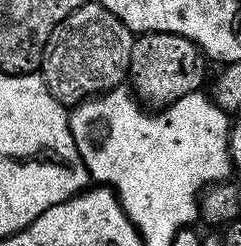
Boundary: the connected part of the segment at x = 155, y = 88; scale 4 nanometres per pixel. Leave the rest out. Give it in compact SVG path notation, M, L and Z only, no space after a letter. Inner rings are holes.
M142 32L131 46L127 80L133 95L142 105L153 110L164 110L179 98L183 98L187 92L202 87L201 79L205 76L205 63L207 60L201 49L179 34Z

